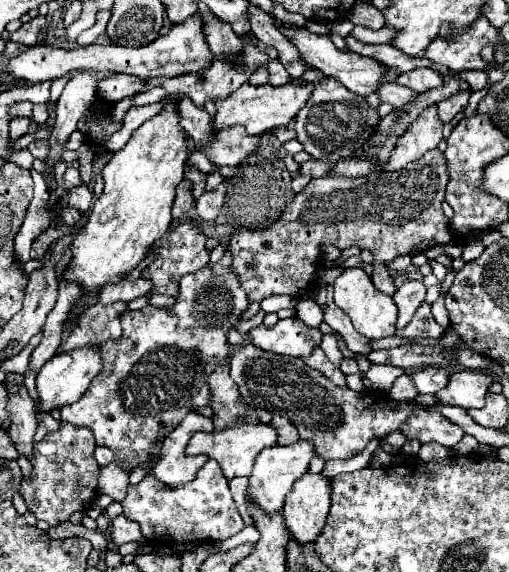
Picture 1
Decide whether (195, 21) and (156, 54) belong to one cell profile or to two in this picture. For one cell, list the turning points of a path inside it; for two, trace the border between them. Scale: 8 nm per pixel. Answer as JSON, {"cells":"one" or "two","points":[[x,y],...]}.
{"cells":"one","points":[[154,53]]}

